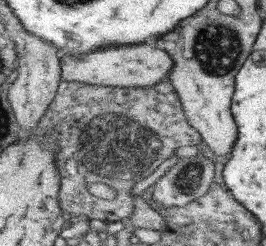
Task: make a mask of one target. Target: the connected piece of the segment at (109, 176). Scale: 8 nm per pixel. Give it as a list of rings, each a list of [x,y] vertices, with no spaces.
[[[63,80],[57,98],[42,118],[39,129],[44,133],[59,132],[59,151],[55,162],[63,177],[62,191],[59,192],[61,207],[74,219],[100,219],[108,223],[125,220],[135,211],[135,199],[131,196],[135,183],[155,175],[155,171],[175,155],[175,149],[198,146],[202,141],[200,130],[191,126],[182,99],[169,80],[147,87],[93,86]]]

